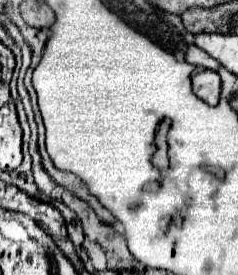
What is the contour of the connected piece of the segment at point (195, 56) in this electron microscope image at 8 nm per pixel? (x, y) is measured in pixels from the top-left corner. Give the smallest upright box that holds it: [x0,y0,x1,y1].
[186,44,220,72]

